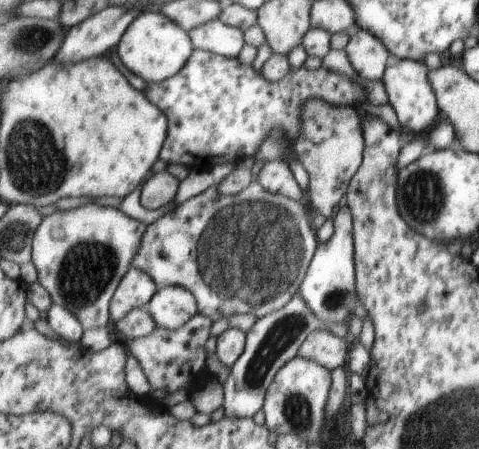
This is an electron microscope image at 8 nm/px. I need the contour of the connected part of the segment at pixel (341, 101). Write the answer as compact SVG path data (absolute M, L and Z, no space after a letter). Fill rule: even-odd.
M195 50L183 68L174 77L171 77L171 80L160 83L151 82L147 95L151 97L151 101L155 101L155 105L165 109L169 119L169 133L161 159L166 164L185 165L191 171L209 170L215 165L236 164L243 157L251 158L258 146L262 144L266 134L273 128L281 128L286 138L293 143L298 138L301 125L298 119L300 109L308 98L310 100L323 99L335 107L346 105L357 109L354 104L360 99L368 103L366 101L367 92L354 82L325 70L323 67L312 71L302 66L295 72L289 71L286 77L277 82L267 82L260 77L259 67L239 64L235 58L226 59L218 54Z

